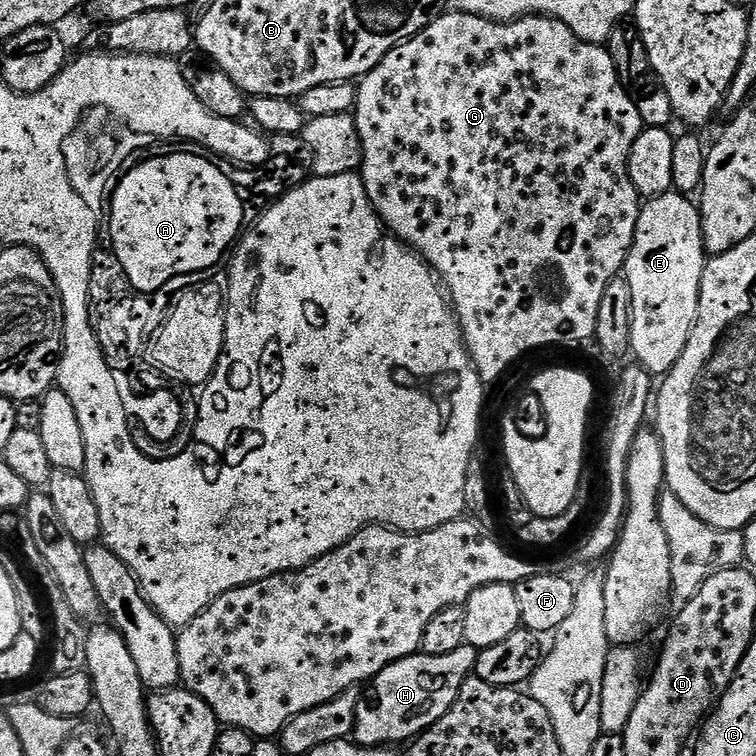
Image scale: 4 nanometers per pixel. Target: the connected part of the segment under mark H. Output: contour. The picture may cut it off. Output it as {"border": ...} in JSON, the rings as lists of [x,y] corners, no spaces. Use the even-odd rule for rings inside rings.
{"border":[[[464,643],[451,654],[407,656],[382,670],[361,691],[352,727],[355,743],[378,748],[411,742],[454,706],[462,686],[473,675],[478,649]]]}

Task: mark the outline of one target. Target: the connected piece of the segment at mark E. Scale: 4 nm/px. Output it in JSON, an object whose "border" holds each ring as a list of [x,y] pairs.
{"border":[[[675,190],[663,192],[661,196],[651,197],[641,207],[638,226],[634,230],[634,242],[628,252],[628,261],[624,264],[623,275],[630,286],[632,299],[632,343],[631,355],[636,355],[635,363],[660,378],[676,365],[678,358],[682,358],[682,350],[686,350],[686,342],[690,330],[698,314],[700,301],[700,283],[706,263],[704,239],[702,238],[702,222],[700,209],[692,204],[687,195]]]}

